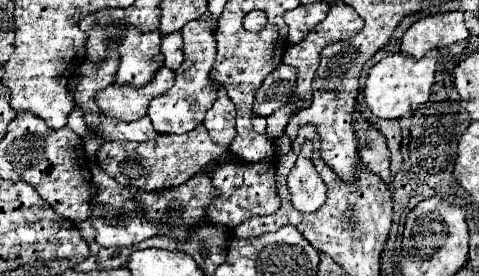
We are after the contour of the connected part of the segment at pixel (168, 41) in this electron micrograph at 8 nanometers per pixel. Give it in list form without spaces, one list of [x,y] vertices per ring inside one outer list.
[[[179,31],[163,35],[163,43],[161,43],[161,51],[165,55],[165,67],[171,71],[177,71],[179,65],[183,63],[185,55],[183,55],[183,37]]]

